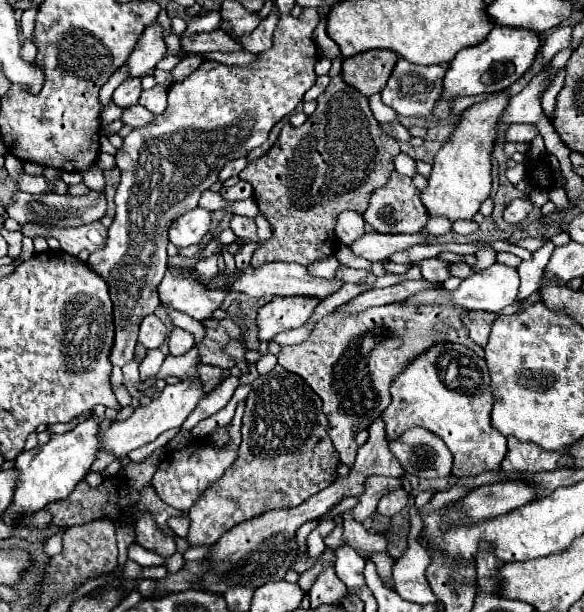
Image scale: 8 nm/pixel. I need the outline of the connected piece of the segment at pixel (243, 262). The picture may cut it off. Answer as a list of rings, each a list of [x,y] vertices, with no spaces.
[[[247,243],[247,245],[243,245],[243,247],[235,253],[234,259],[237,269],[245,269],[249,266],[251,253],[253,253],[257,247],[259,247],[259,245],[255,245],[255,243]]]

